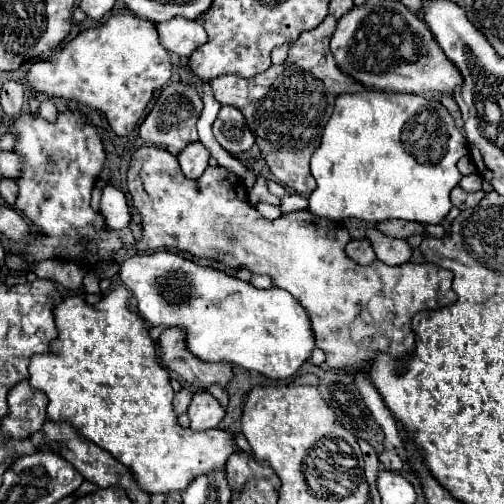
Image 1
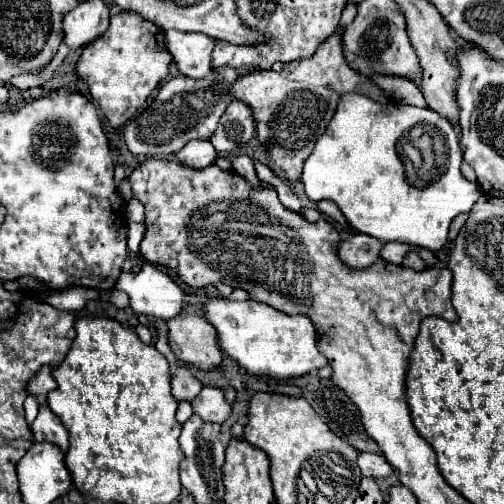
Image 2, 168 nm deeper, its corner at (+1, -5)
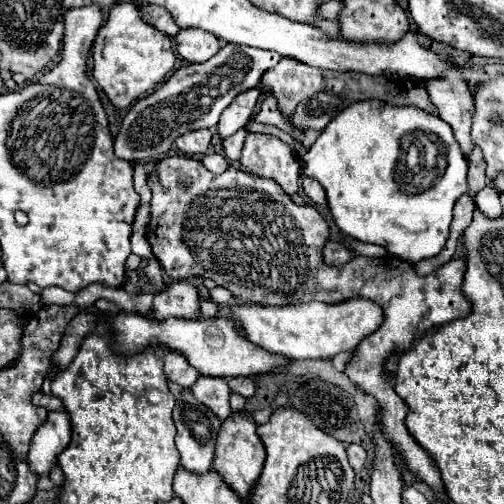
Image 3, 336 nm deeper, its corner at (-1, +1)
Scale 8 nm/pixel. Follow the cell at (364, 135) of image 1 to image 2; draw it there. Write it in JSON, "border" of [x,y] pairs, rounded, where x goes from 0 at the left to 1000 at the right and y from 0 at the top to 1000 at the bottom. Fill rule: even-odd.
{"border":[[[681,187],[681,190],[677,190],[677,202],[673,202],[673,214],[669,214],[665,230],[657,234],[657,242],[653,242],[645,266],[629,278],[629,286],[625,286],[625,294],[621,294],[621,302],[617,302],[617,310],[605,317],[597,361],[601,361],[601,369],[605,369],[605,385],[609,385],[621,401],[629,401],[629,397],[661,397],[661,401],[673,409],[673,417],[685,425],[688,440],[692,440],[708,460],[744,468],[744,472],[764,476],[764,480],[784,480],[784,476],[788,476],[788,480],[808,480],[808,484],[815,484],[815,488],[823,488],[823,492],[835,488],[835,492],[851,492],[851,496],[875,496],[875,492],[883,488],[883,480],[887,480],[887,456],[891,456],[895,437],[899,437],[907,425],[915,425],[915,421],[931,421],[931,417],[938,413],[938,405],[946,401],[946,393],[958,385],[946,361],[931,361],[931,357],[919,353],[919,345],[915,345],[915,337],[911,337],[911,333],[915,333],[915,321],[919,321],[919,313],[915,313],[911,270],[903,266],[903,258],[899,258],[899,250],[891,246],[891,238],[887,238],[887,234],[875,234],[863,218],[855,218],[855,214],[827,214],[827,210],[812,210],[812,206],[752,206],[752,202],[744,202],[744,198],[736,198],[736,194],[724,194],[724,190],[712,190],[712,187]],[[800,266],[804,266],[804,274],[835,274],[839,266],[847,266],[847,270],[855,274],[855,282],[859,282],[859,298],[855,298],[855,302],[859,302],[859,329],[855,329],[851,337],[835,341],[835,333],[839,333],[839,310],[835,310],[831,298],[819,294],[819,286],[804,286],[804,329],[800,329],[800,321],[796,321],[796,313],[792,313],[792,306],[788,306],[788,294],[784,294],[784,290],[788,290],[788,278],[792,278]]]}

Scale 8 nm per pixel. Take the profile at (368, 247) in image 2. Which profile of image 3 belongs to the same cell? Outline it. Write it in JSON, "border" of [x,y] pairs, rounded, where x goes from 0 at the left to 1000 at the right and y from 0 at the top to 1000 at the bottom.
{"border":[[[649,480],[641,492],[641,520],[649,528],[681,528],[696,512],[700,512],[700,504],[688,496],[688,488],[681,480]]]}

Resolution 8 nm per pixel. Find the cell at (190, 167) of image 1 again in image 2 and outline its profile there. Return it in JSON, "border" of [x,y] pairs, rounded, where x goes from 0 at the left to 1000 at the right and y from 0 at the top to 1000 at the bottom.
{"border":[[[383,278],[375,286],[363,290],[363,298],[355,298],[351,317],[383,337],[403,337],[415,325],[427,325],[431,317],[431,298],[423,294],[419,282],[399,282],[399,278]]]}

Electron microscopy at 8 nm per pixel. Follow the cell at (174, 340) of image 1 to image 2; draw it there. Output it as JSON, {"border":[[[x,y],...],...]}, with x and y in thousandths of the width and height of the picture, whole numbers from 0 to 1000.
{"border":[[[367,615],[351,631],[335,639],[335,687],[351,714],[359,714],[371,730],[391,730],[399,738],[427,734],[442,702],[431,687],[427,651],[407,639],[407,631],[391,615]]]}

